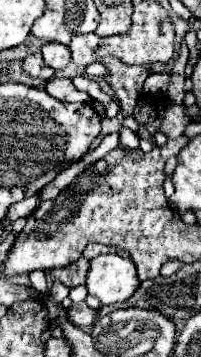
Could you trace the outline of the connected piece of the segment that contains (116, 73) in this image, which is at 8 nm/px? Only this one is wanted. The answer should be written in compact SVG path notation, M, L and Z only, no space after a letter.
M105 57L101 59L107 69L111 71L109 75L109 83L113 87L113 91L117 93L117 99L121 103L121 111L123 115L133 115L133 109L137 105L137 101L141 99L141 89L143 89L143 83L149 75L149 71L145 71L143 67L129 67L125 63L121 63L119 59L115 57Z

